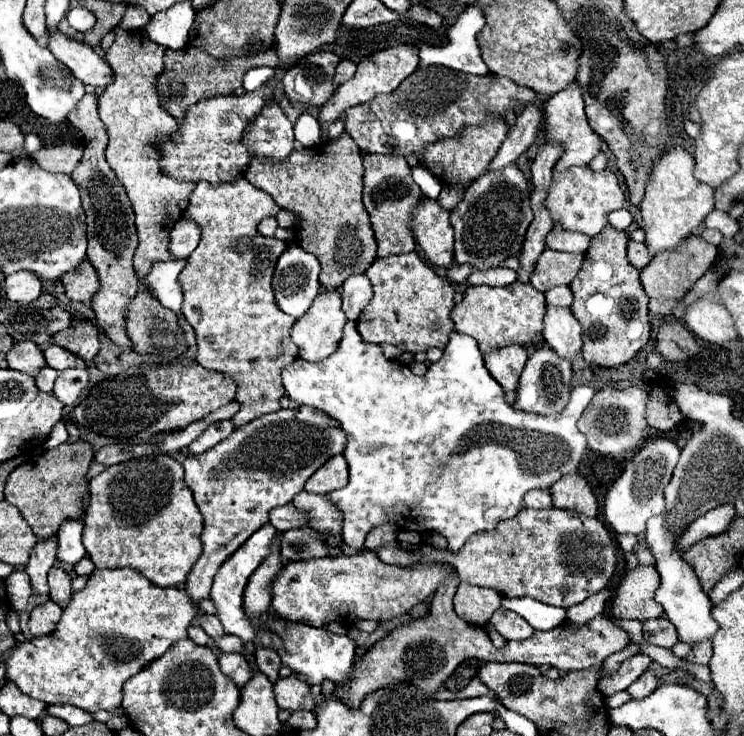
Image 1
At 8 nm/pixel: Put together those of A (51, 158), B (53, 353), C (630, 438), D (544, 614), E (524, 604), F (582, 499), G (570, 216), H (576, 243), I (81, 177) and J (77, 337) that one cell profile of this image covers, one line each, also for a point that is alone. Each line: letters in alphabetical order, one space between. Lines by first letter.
A
B
C
D E
F
G
H
I
J

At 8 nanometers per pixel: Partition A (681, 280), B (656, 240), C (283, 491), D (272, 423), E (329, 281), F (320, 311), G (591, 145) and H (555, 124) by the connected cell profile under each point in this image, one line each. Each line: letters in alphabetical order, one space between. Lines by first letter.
A
B
C D
E
F
G H

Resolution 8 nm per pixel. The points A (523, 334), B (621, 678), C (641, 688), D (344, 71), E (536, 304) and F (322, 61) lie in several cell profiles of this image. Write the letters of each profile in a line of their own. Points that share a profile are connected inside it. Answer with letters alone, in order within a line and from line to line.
A E
B
C
D
F

